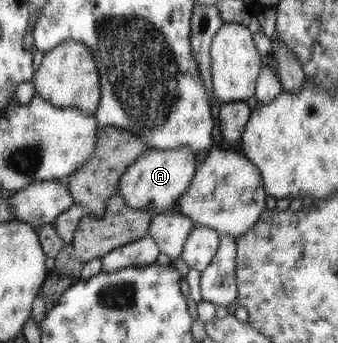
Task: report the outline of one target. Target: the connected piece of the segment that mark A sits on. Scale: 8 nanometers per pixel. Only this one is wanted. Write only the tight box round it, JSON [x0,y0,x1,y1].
[118,147,197,215]

